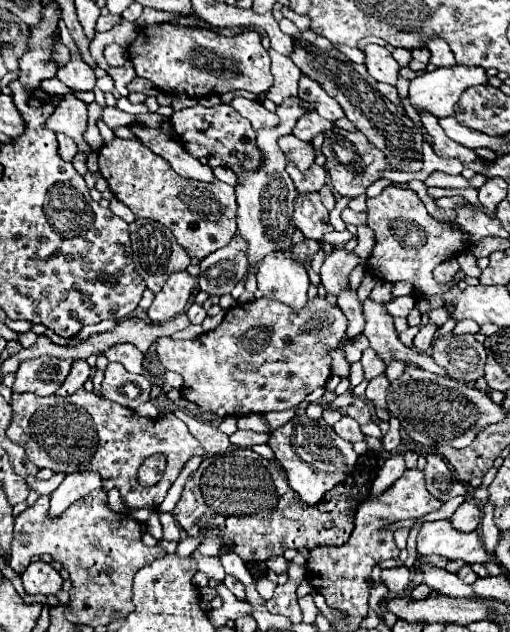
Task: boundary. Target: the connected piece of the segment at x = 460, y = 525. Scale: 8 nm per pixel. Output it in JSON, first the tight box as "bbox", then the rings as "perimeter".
{"bbox":[450,502,480,532],"perimeter":[[[464,502],[458,506],[458,510],[450,518],[452,528],[460,532],[474,532],[480,524],[480,508],[472,502]]]}

